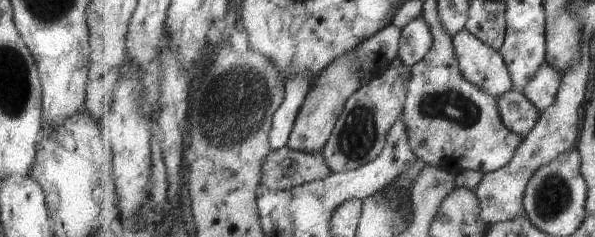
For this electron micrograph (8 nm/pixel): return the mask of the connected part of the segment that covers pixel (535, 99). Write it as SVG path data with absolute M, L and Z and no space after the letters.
M543 63L537 71L537 75L531 79L527 87L520 90L523 95L530 99L539 113L543 114L551 105L554 105L564 74L555 71L549 63Z

